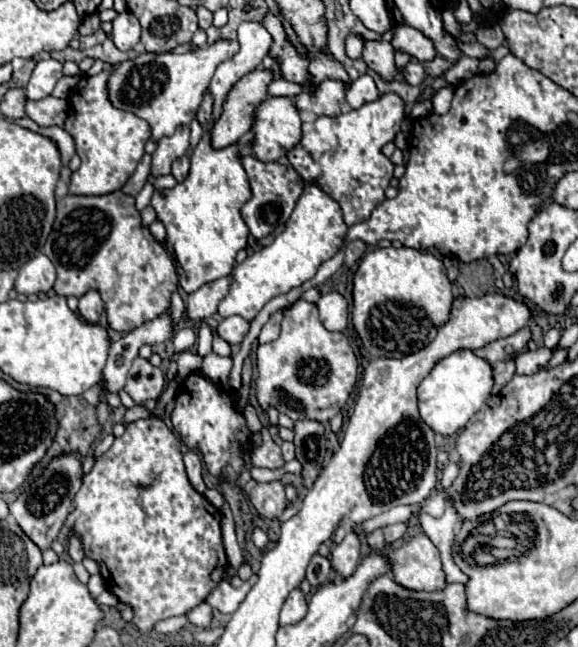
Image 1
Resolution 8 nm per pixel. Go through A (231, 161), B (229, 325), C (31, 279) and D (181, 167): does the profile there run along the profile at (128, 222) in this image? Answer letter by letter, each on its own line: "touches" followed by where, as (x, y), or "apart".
A: touches (175, 265)
B: apart
C: touches (53, 265)
D: apart

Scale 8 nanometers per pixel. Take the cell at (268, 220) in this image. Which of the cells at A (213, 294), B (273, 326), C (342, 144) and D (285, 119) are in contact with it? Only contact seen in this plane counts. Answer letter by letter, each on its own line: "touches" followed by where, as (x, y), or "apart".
A: apart
B: apart
C: touches (294, 169)
D: touches (268, 161)

